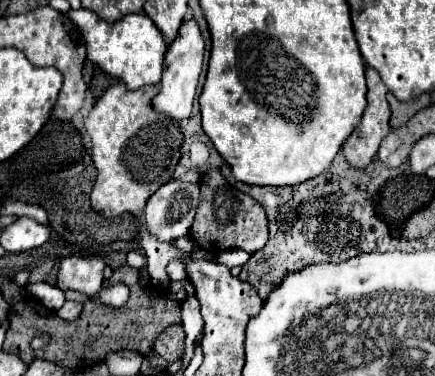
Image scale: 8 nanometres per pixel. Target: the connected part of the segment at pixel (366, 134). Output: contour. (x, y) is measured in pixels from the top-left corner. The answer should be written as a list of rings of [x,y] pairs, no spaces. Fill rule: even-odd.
[[[368,67],[366,69],[368,83],[368,107],[360,121],[360,127],[352,137],[344,143],[342,151],[346,161],[354,169],[366,169],[380,149],[380,141],[390,133],[390,107],[386,101],[386,85],[380,81],[380,75]]]

